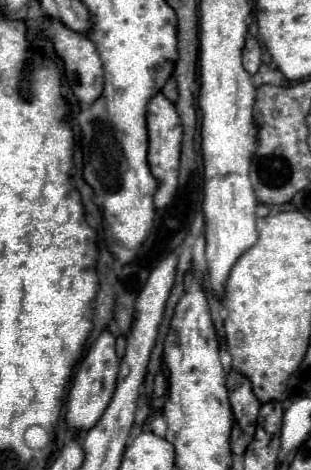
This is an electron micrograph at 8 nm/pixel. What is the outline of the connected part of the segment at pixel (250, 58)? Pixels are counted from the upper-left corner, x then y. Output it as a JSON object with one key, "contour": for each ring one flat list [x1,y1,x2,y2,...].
{"contour":[[250,37,246,41,246,47,244,47,244,53,242,53,242,59,244,59,244,69,254,75,262,63,262,51,260,51,260,45,254,37]]}

